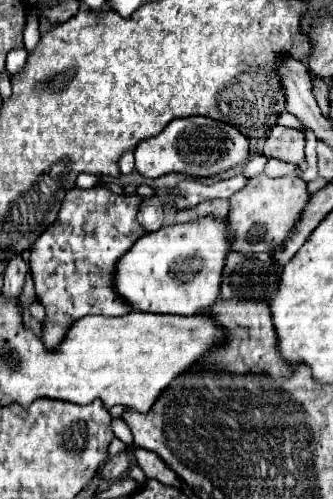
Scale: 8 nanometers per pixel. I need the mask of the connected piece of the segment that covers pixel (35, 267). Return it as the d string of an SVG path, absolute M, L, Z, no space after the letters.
M94 186L90 190L72 188L66 192L58 218L50 224L36 240L30 250L30 270L36 284L36 298L46 308L46 320L42 324L42 342L48 350L58 348L64 336L72 328L72 324L88 314L102 314L102 316L124 316L130 314L130 306L122 300L114 286L114 270L118 260L132 248L132 244L146 234L146 230L138 224L136 214L142 206L144 198L138 194L112 194L104 190L104 186Z

